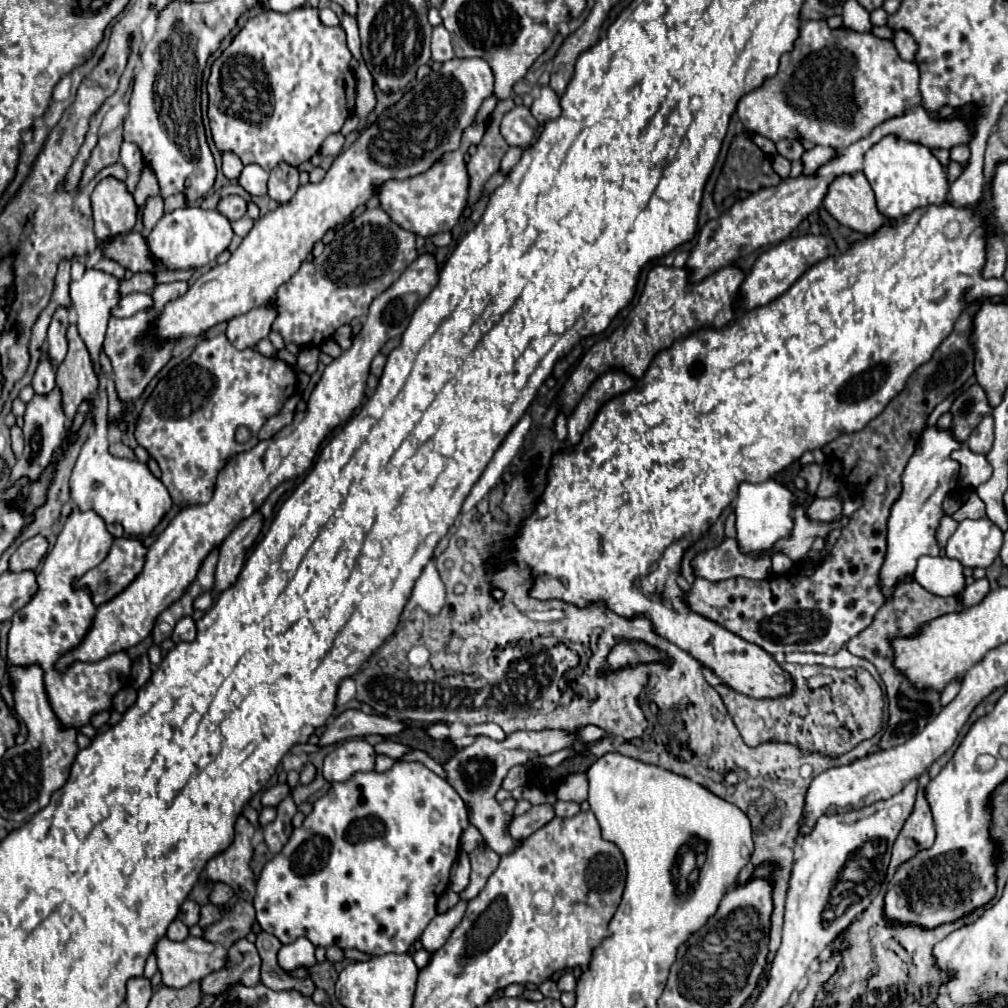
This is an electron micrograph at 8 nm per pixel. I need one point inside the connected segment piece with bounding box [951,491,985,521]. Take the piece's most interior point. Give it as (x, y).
(973, 508)

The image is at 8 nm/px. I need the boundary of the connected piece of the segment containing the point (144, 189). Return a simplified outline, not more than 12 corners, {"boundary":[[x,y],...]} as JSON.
{"boundary":[[143,167],[137,185],[135,203],[137,211],[143,209],[149,195],[159,193],[153,171]]}

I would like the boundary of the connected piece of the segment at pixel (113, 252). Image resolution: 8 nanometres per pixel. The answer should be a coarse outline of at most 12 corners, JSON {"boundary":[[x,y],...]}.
{"boundary":[[137,231],[115,237],[103,255],[133,273],[155,275],[163,267]]}

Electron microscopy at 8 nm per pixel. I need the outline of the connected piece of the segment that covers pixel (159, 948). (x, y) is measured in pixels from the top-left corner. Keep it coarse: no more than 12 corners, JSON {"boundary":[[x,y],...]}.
{"boundary":[[207,939],[155,945],[167,987],[185,987],[227,965]]}

